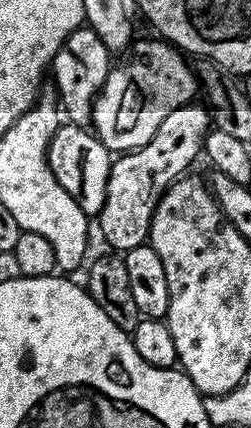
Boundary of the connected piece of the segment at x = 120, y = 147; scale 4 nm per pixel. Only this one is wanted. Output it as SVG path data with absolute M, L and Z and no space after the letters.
M153 39L154 41L135 40L125 54L123 65L115 64L106 76L100 88L98 97L92 107L92 132L98 137L111 154L121 155L130 153L134 149L144 147L152 135L156 135L156 127L164 123L164 118L176 107L189 105L195 100L195 93L199 90L200 82L192 65L187 58L175 46L165 39Z

